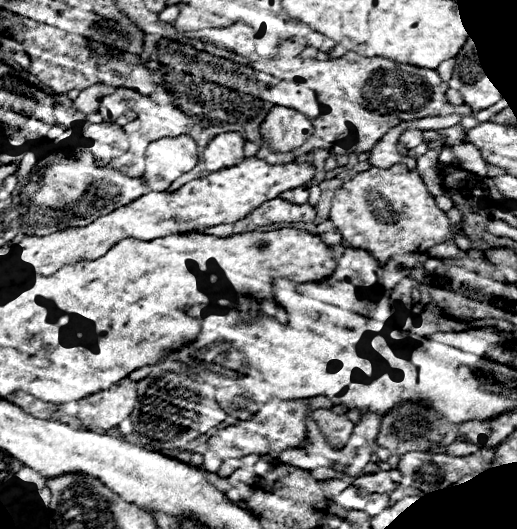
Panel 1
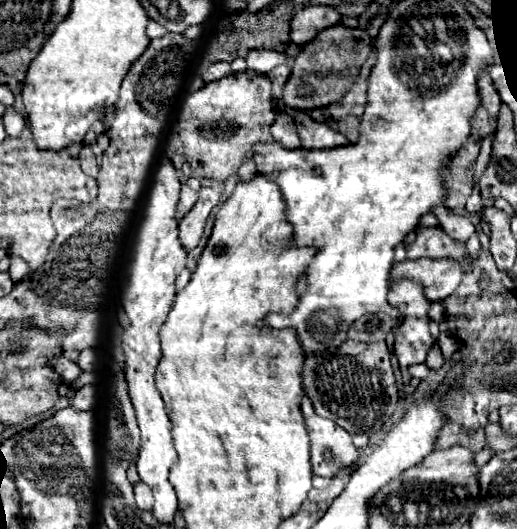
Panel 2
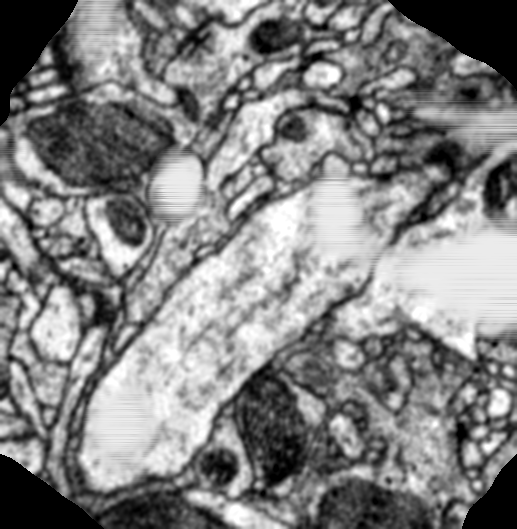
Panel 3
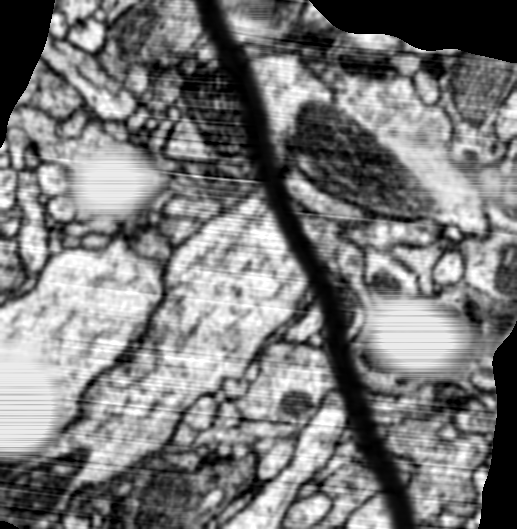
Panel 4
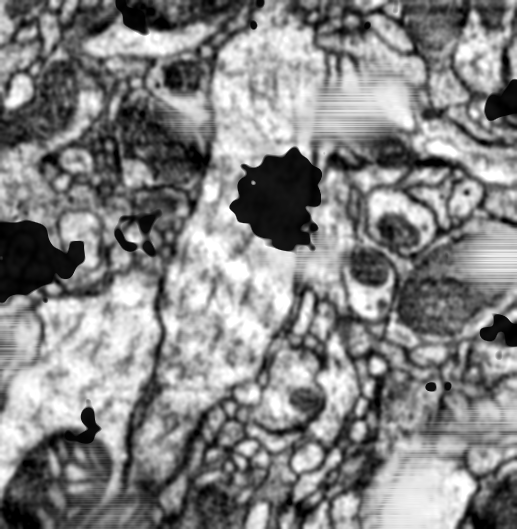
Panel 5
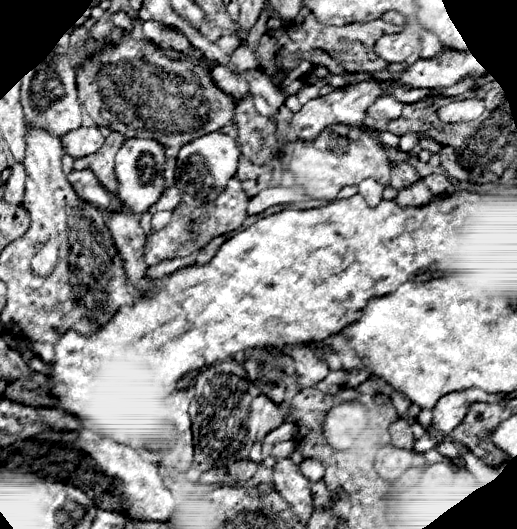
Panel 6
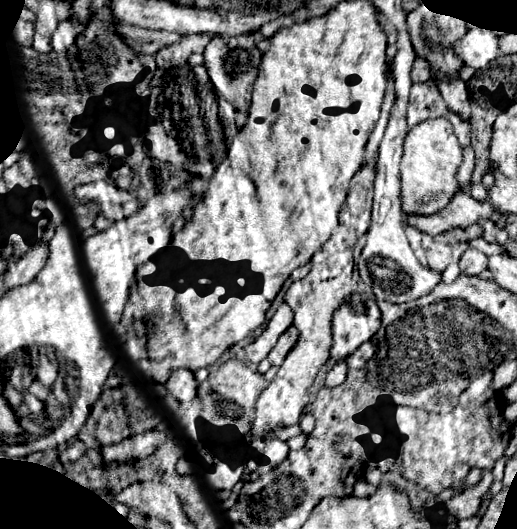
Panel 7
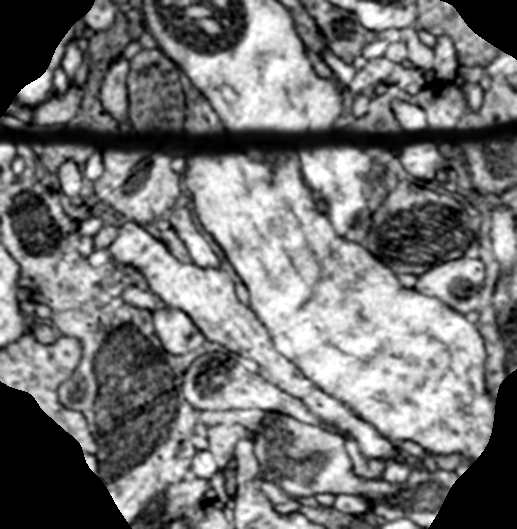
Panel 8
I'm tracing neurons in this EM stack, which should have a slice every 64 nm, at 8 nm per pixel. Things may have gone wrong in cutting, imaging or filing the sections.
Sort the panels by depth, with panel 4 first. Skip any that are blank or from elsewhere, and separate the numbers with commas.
4, 6, 5, 3, 7, 8, 2, 1

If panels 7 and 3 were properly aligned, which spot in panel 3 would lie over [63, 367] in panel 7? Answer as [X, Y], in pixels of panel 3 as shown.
[495, 208]

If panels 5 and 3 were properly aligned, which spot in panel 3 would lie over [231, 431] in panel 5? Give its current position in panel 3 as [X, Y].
[372, 139]

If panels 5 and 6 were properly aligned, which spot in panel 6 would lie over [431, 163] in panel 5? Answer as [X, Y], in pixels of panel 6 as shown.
[73, 190]

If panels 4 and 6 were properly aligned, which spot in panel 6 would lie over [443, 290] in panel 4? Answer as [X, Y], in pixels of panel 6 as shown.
[105, 124]

